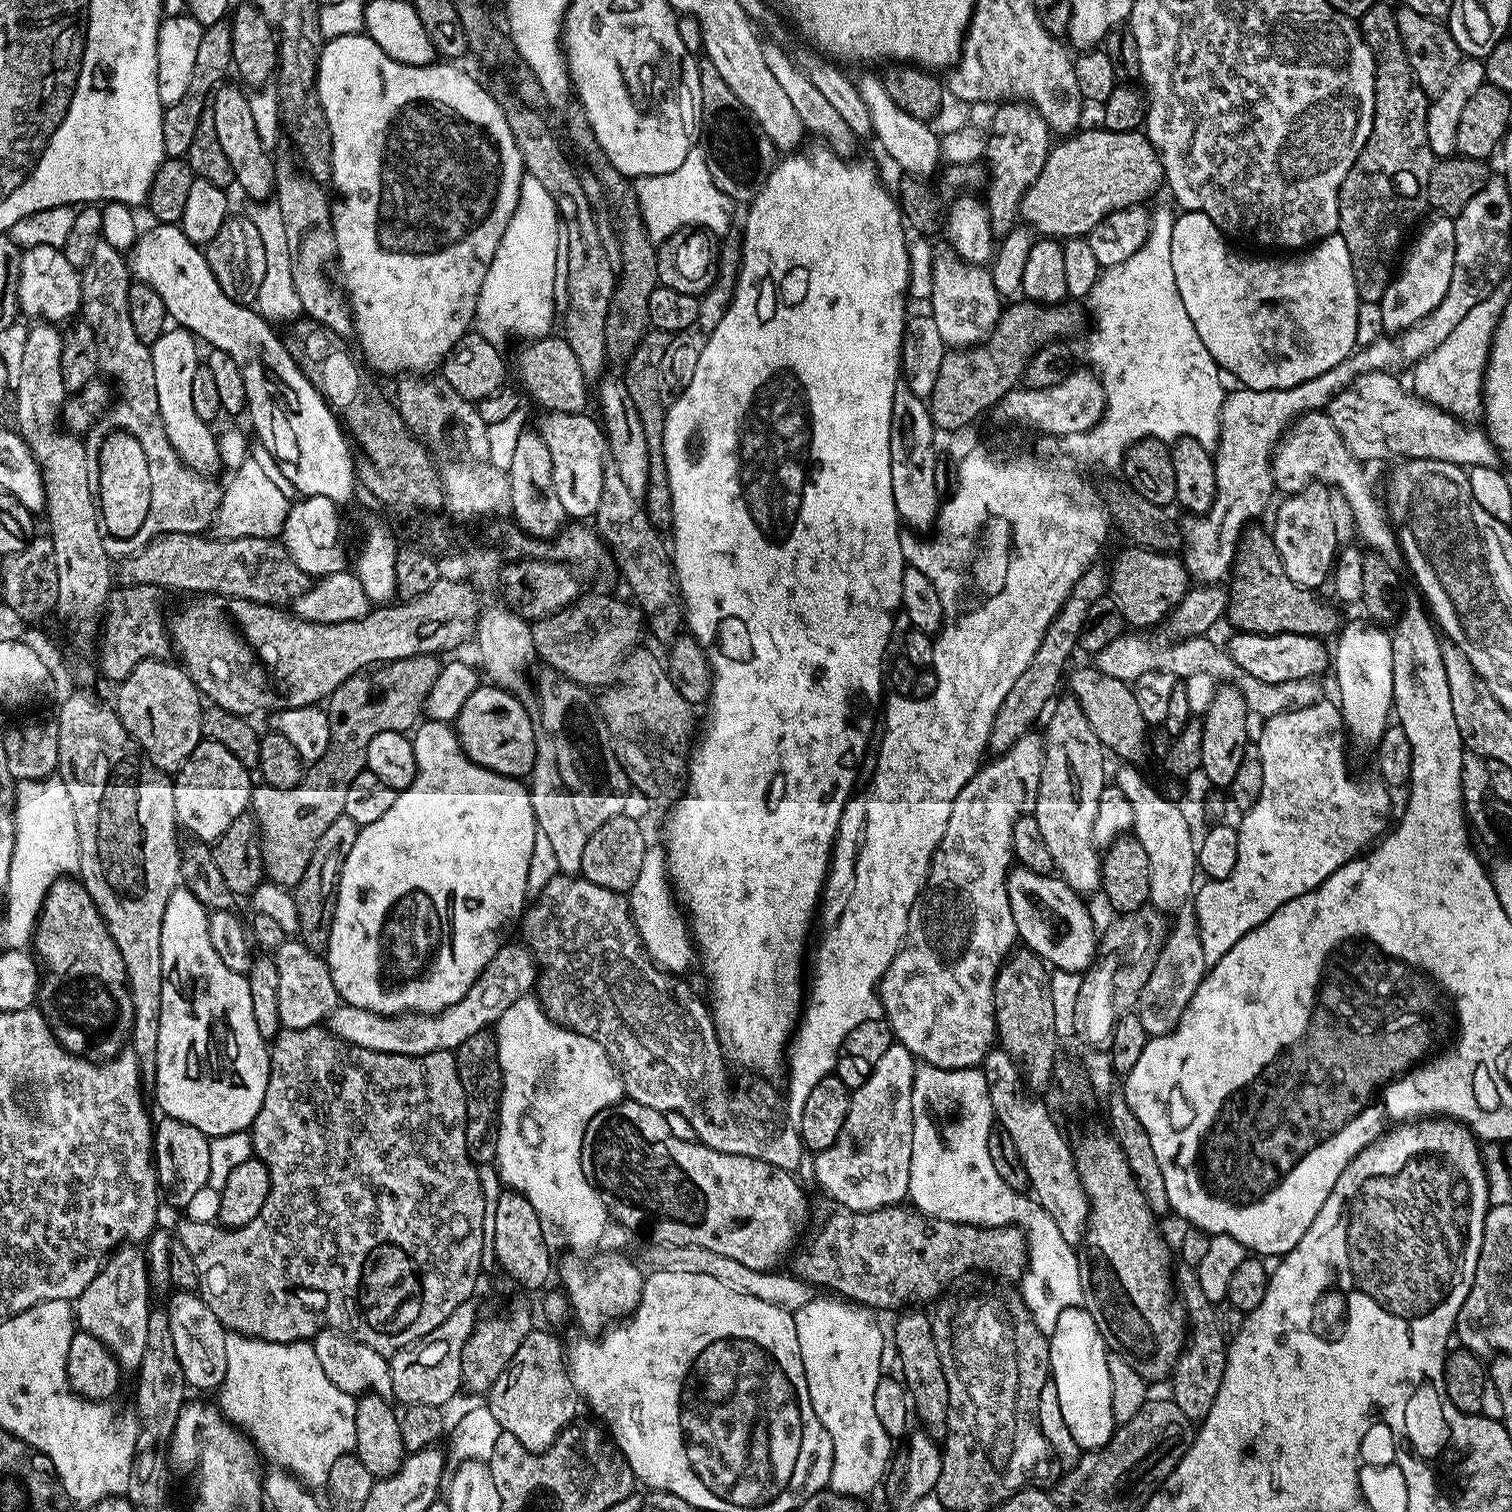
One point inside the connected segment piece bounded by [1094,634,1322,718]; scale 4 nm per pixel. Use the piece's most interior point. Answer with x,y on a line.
1128,657

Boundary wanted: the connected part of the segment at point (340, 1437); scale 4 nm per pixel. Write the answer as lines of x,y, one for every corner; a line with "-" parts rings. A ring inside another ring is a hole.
228,1332
225,1340
226,1376
219,1393
220,1404
225,1412
223,1415
247,1429
255,1447
261,1453
264,1451
275,1467
283,1468
305,1485
327,1485
330,1466
334,1466
338,1458
349,1455
356,1447
354,1418
357,1397
353,1393
338,1390
338,1386
334,1386
334,1382
322,1374
322,1365
311,1343
267,1344
251,1336
241,1336
239,1332

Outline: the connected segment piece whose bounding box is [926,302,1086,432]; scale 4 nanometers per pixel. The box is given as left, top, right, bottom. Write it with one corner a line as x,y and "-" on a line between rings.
1012,302
1007,305
1000,313
1000,320
996,324
996,328
992,333
988,335
987,340
982,341
980,344
975,345
970,348
966,348
963,350
948,350
945,351
944,357
942,358
942,367
938,369
938,382
934,382
934,390
932,391
931,396
927,397
926,403
928,406
928,412
932,416
933,425
937,429
943,430
945,428
948,432
956,432
959,428
964,428
967,424
972,424
976,419
979,418
980,415
987,413
989,410
995,408
996,403
1000,401
1003,396
1005,396
1008,392
1011,392
1013,388
1017,387
1021,383
1024,367
1028,365
1028,359
1034,355
1035,352
1043,345
1050,344
1056,341
1059,341
1061,338
1068,338
1064,336
1072,336
1076,331
1080,328
1080,323
1085,323
1086,316
1083,311
1080,312
1076,308
1071,308
1071,303
1063,302
1061,304
1053,304
1051,306
1045,306
1043,304
1034,304
1031,302

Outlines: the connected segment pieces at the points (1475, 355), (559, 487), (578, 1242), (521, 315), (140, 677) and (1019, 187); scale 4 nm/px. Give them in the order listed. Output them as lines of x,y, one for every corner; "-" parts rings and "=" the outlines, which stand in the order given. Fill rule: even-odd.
1503,287
1496,288
1486,299
1478,302
1458,326
1454,326
1450,338
1438,346
1438,350
1430,350
1411,369
1411,391
1434,406
1457,416
1461,422
1472,422
1481,415
1484,403
1484,371
1488,368
1488,351
1492,349
1492,335
1504,312
1505,304
1510,296
1504,293
=
553,412
547,413
538,425
538,431
547,449
550,450
552,481
555,494
562,504
567,517
574,520
591,519
598,508
599,502
604,499
604,460
606,461
607,441
601,425
588,417
587,413
=
532,994
518,998
501,1014
494,1025
494,1047
502,1081
494,1161
501,1181
511,1191
523,1192
545,1225
560,1228
570,1247
592,1248
603,1238
610,1217
596,1187
582,1174
582,1138
594,1114
625,1099
624,1084
606,1059
604,1047
594,1038
555,1024
=
524,175
520,183
520,197
518,198
518,206
514,210
514,214
510,218
510,222
506,226
506,230
502,234
502,238
498,242
498,250
494,250
494,258
490,262
490,266
486,270
486,278
482,282
482,290
478,294
478,306
476,307
476,319
474,321
475,327
486,337
486,339
494,345
503,345
503,340
507,336
524,336
525,341
537,340
542,336
549,335
553,331
552,319
557,319
558,309
563,310
568,306
568,281
560,278
556,284
556,268
558,272
558,265
562,260
562,225
560,223
560,215
556,213
554,206
554,198
550,198
550,190
546,190
546,186
542,186
542,182
538,182
538,178
=
168,658
140,660
129,676
119,681
114,703
114,711
124,729
140,745
149,762
165,774
179,772
202,739
202,693
183,667
170,661
=
1004,102
997,108
992,116
992,133
986,136
986,203
992,235
1003,238
1017,227
1022,198
1034,178
1042,174
1042,166
1046,166
1050,129
1042,114
1027,102

